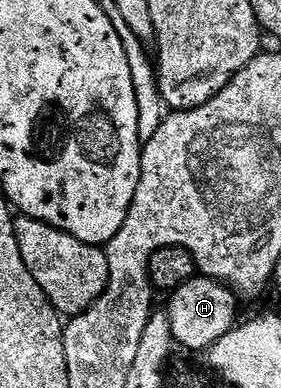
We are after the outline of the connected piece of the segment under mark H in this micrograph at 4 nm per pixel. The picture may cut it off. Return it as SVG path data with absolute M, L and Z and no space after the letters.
M197 275L191 277L182 287L171 290L166 306L166 312L170 321L172 340L177 346L184 349L211 349L218 339L222 339L237 324L236 301L237 294L233 293L227 285L219 281L211 281L209 277Z

